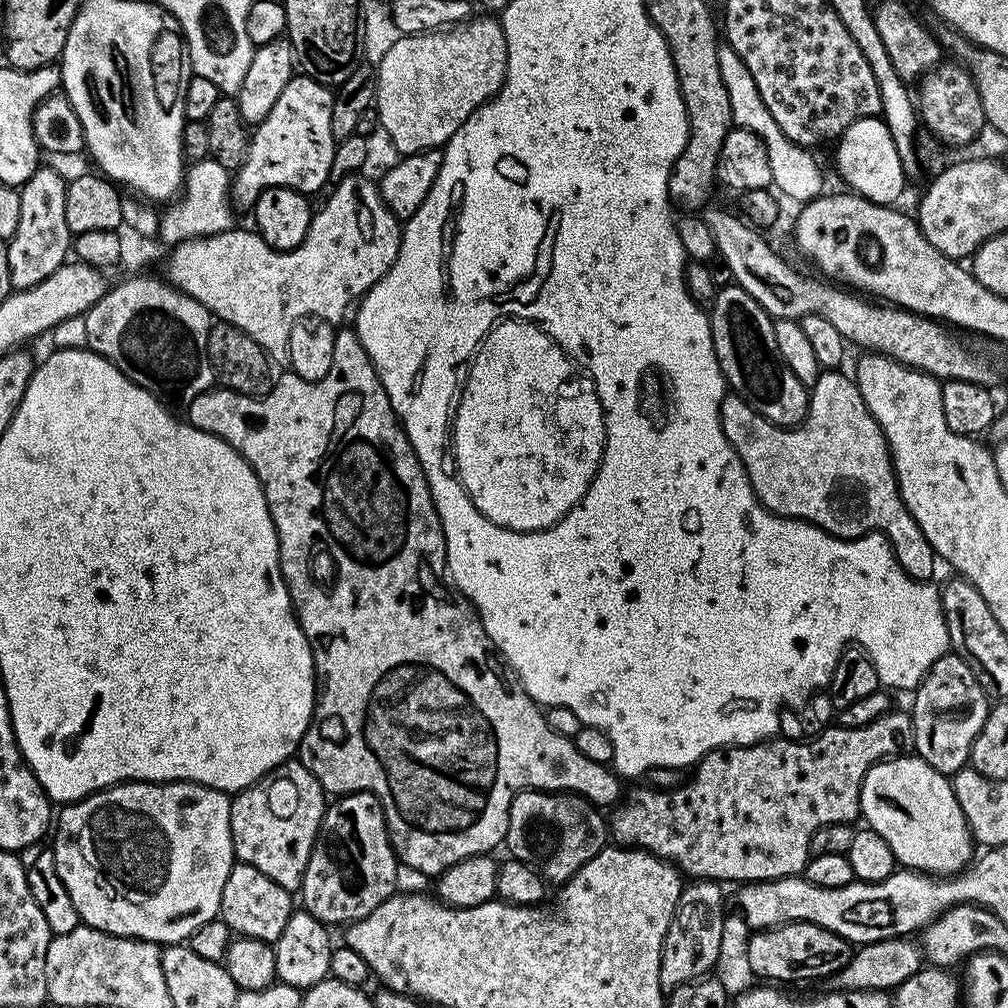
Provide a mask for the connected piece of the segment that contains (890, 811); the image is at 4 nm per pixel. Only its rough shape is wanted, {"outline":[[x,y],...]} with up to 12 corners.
{"outline":[[881,760],[860,815],[901,869],[951,878],[974,859],[951,779]]}

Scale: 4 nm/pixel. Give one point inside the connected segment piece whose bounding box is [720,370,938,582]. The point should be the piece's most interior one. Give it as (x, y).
(834, 469)

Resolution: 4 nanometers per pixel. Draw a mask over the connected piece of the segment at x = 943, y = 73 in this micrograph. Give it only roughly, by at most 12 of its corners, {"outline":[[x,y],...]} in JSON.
{"outline":[[964,65],[922,77],[918,115],[938,139],[968,144],[985,131]]}

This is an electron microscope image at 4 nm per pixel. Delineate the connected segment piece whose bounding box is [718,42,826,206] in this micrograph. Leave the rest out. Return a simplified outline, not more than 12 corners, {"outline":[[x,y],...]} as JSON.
{"outline":[[727,42],[718,70],[733,125],[766,146],[775,191],[800,206],[825,195],[809,149],[770,118],[746,62]]}

